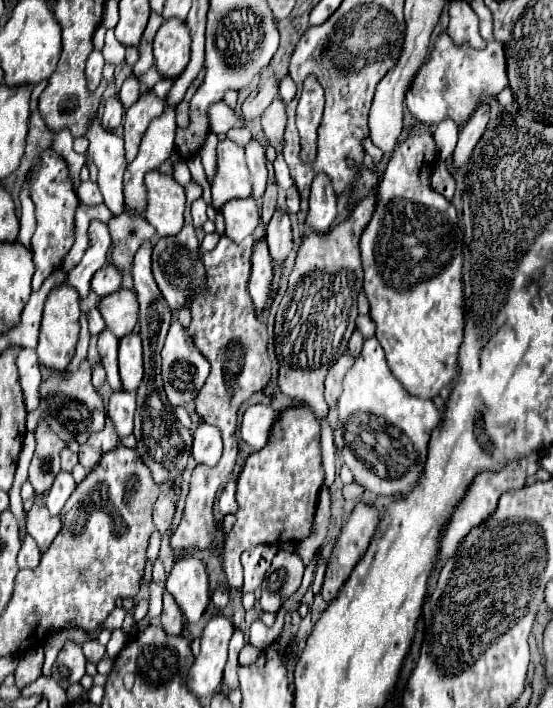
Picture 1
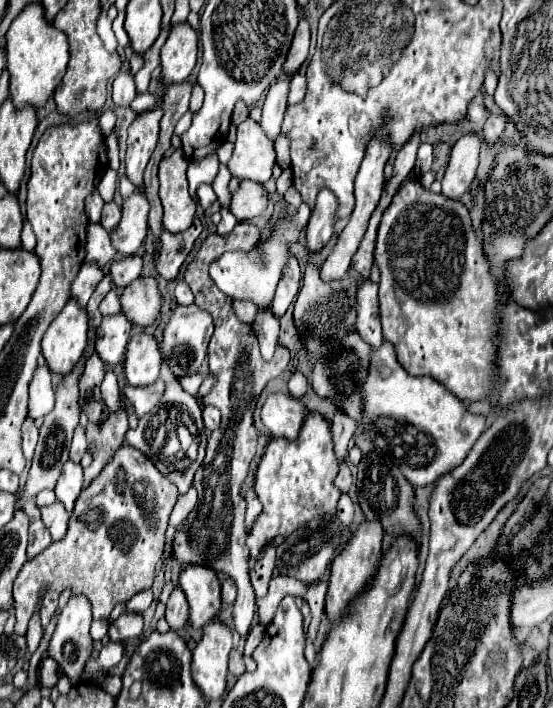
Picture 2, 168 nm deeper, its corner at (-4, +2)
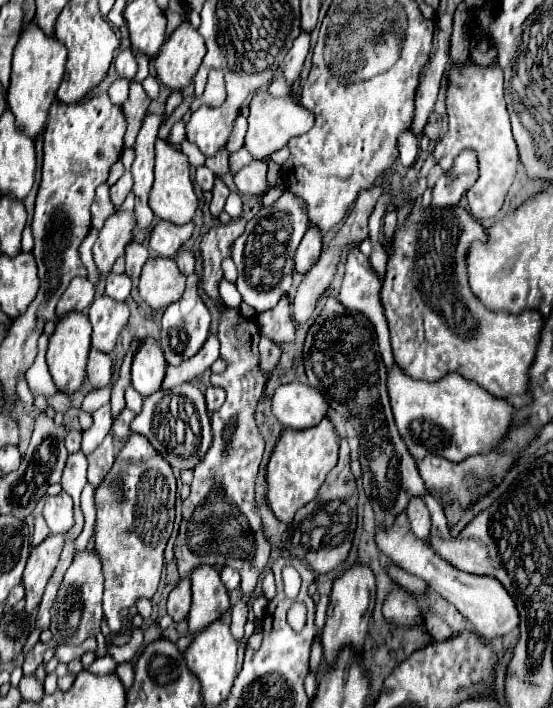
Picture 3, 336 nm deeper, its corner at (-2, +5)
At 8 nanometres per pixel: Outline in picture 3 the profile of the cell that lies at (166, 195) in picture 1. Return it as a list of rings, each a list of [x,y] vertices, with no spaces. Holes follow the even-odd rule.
[[[164,139],[156,141],[156,169],[154,169],[154,187],[150,193],[150,207],[154,215],[172,225],[184,225],[194,217],[198,207],[198,197],[190,181],[190,167],[186,155],[172,149]]]

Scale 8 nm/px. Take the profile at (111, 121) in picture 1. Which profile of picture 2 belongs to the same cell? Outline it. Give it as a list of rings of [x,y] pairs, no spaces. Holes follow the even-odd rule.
[[[120,70],[114,84],[112,84],[112,98],[116,106],[128,108],[130,102],[136,98],[136,84],[134,76],[128,70]]]

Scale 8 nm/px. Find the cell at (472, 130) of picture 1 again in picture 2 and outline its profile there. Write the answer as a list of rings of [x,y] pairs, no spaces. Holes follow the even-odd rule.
[[[466,134],[452,146],[450,162],[442,178],[442,196],[450,200],[460,200],[462,194],[468,192],[476,176],[478,152],[480,152],[480,140],[476,134]]]

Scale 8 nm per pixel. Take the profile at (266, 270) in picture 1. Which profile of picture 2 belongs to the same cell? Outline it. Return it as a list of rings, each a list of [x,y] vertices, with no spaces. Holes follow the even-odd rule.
[[[258,312],[254,320],[254,332],[260,340],[260,352],[264,358],[270,358],[278,346],[278,320],[272,312]]]

